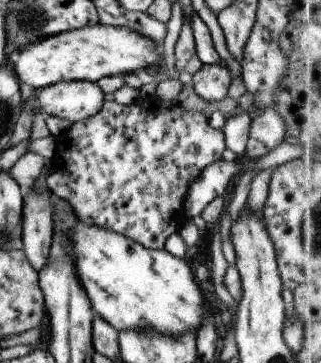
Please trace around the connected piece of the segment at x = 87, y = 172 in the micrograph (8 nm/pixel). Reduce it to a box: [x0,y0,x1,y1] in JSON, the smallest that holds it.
[45,96,226,250]

